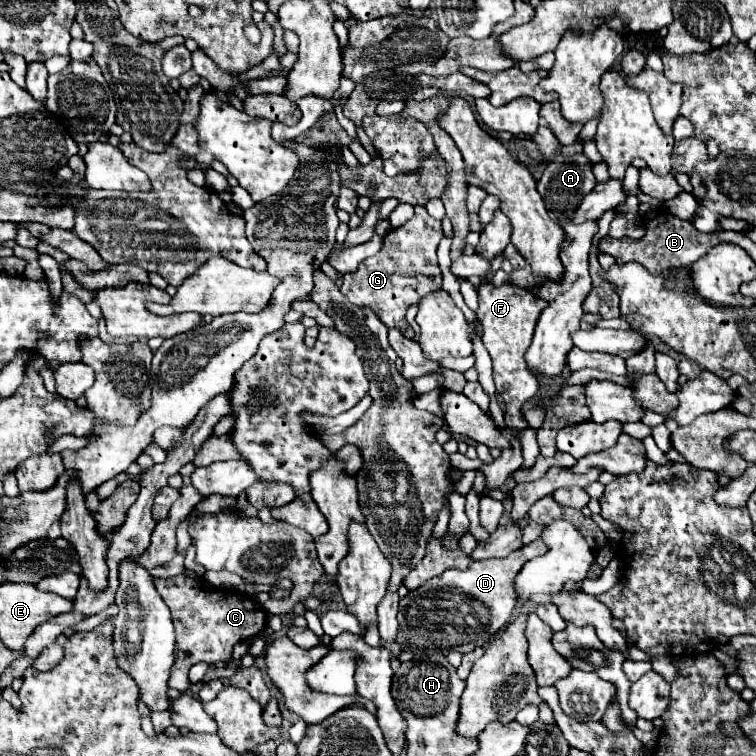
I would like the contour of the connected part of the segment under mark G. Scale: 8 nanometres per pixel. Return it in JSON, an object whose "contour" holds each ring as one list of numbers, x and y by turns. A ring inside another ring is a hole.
{"contour":[[425,207,421,211,415,211,413,219,409,219,399,229,391,229,385,235,383,247,377,255,367,257,359,263,359,269,355,273,347,273,343,277,341,293,351,303,373,309,387,327,405,331,409,327,405,321,407,307,419,303,427,293,441,289,441,269,435,255,441,237,441,221,433,219]]}

